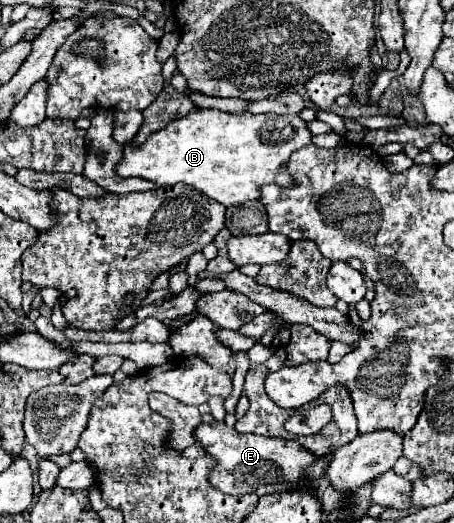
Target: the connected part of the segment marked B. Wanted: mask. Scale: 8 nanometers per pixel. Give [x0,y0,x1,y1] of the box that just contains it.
[116,109,310,207]

